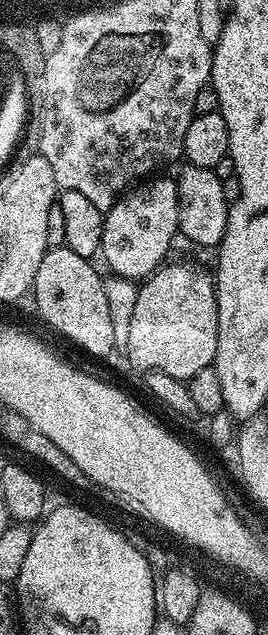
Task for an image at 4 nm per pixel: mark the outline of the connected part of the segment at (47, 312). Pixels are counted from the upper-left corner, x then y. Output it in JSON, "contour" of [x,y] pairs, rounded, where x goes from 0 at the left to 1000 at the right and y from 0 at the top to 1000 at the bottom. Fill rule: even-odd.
{"contour":[[[243,384],[175,392],[172,402],[149,409],[149,422],[134,422],[134,435],[119,452],[119,471],[142,494],[216,526],[235,526],[261,539],[280,539],[306,551],[381,564],[433,545],[425,518],[418,517],[418,491],[403,491],[403,469],[388,466],[381,452],[384,433],[351,427],[354,414],[313,403],[284,403]]]}

